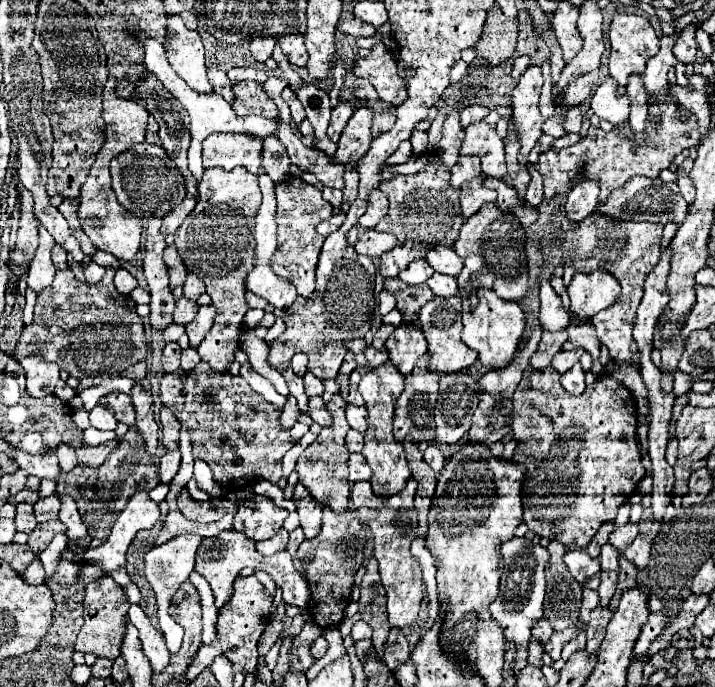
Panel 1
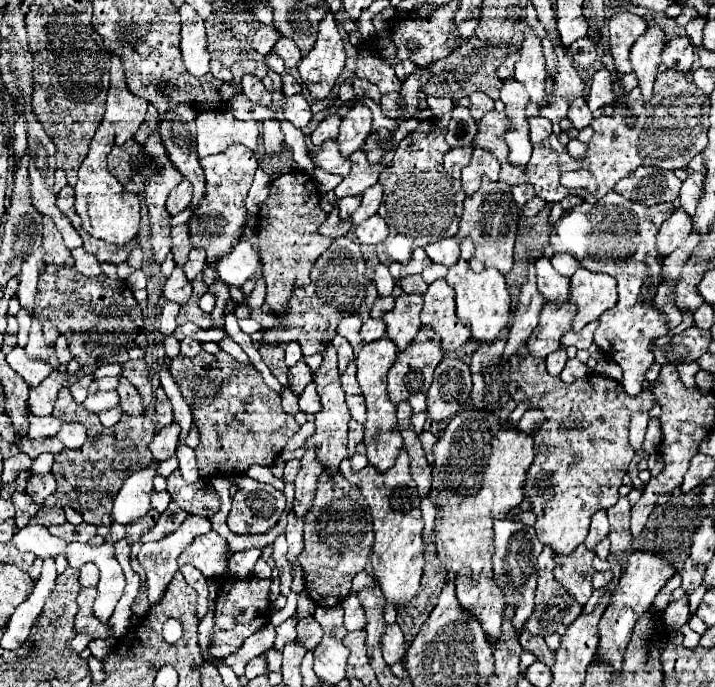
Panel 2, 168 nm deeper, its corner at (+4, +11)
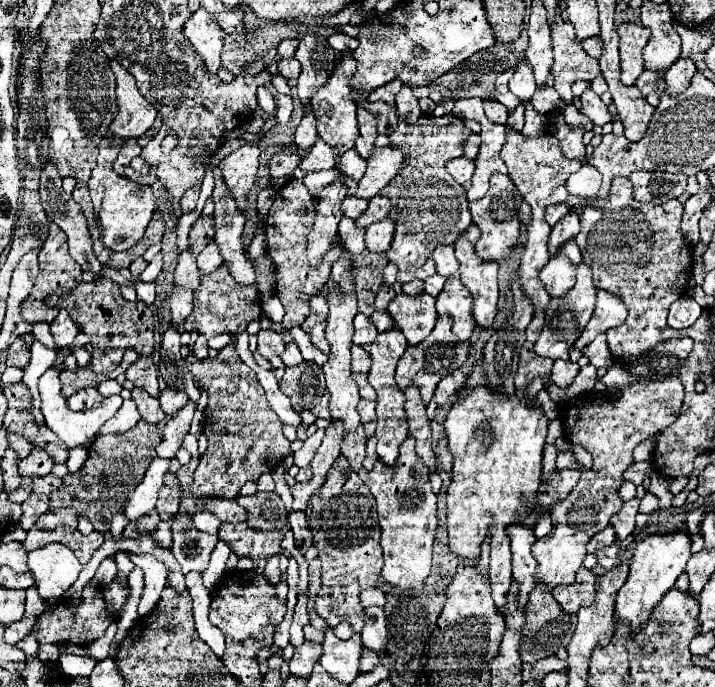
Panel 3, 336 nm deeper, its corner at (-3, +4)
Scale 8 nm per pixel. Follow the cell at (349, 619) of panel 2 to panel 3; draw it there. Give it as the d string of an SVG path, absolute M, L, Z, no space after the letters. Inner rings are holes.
M367 607L365 609L365 627L361 631L363 645L377 651L385 653L385 647L389 643L387 635L387 619L383 607Z

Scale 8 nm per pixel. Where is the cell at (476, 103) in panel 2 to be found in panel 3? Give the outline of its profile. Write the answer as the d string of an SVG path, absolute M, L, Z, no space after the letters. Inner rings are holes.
M483 101L483 107L485 107L485 115L489 121L493 123L507 123L507 107L497 103L497 101Z

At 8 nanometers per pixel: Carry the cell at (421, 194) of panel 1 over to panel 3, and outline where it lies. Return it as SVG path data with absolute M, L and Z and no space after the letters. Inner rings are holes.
M423 115L415 125L401 121L389 135L389 147L405 149L405 167L379 191L379 195L393 203L389 217L395 223L395 235L387 259L401 271L419 269L437 245L453 245L471 225L465 189L445 171L449 159L463 155L463 143L469 135L471 131L455 115Z

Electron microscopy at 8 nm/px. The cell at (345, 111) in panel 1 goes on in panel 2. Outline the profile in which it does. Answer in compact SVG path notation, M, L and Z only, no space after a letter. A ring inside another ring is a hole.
M336 114L328 116L326 120L322 120L322 122L318 124L318 128L316 128L316 130L312 132L312 136L310 136L312 144L320 146L320 144L324 144L326 140L336 140L336 138L338 138L338 126L340 126L340 116L336 116Z

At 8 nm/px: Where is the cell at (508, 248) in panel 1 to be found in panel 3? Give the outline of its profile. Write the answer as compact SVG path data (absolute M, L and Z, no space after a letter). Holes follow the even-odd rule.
M495 173L491 177L491 187L487 191L487 195L479 201L469 203L469 211L473 217L473 223L479 227L481 237L477 241L477 255L481 261L503 261L505 257L511 255L513 247L519 241L519 233L521 233L521 223L519 223L519 205L521 205L523 197L519 195L519 191L515 191L511 179L507 175Z

